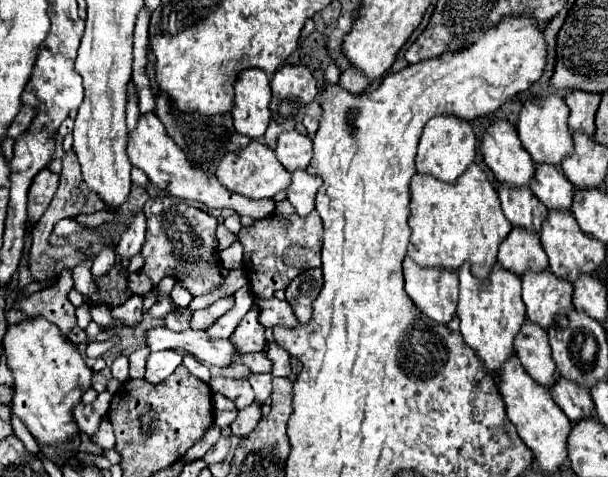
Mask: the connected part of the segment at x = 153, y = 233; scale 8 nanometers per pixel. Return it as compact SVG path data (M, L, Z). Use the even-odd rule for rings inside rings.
M162 198L164 210L156 216L150 212L150 206L144 208L148 228L146 228L146 242L142 246L142 256L146 260L144 272L154 286L166 276L174 274L178 282L182 282L192 296L204 296L206 292L214 290L222 282L220 268L212 268L212 264L218 262L218 252L216 252L216 218L206 214L200 208L188 206L186 202L178 202L172 198Z

